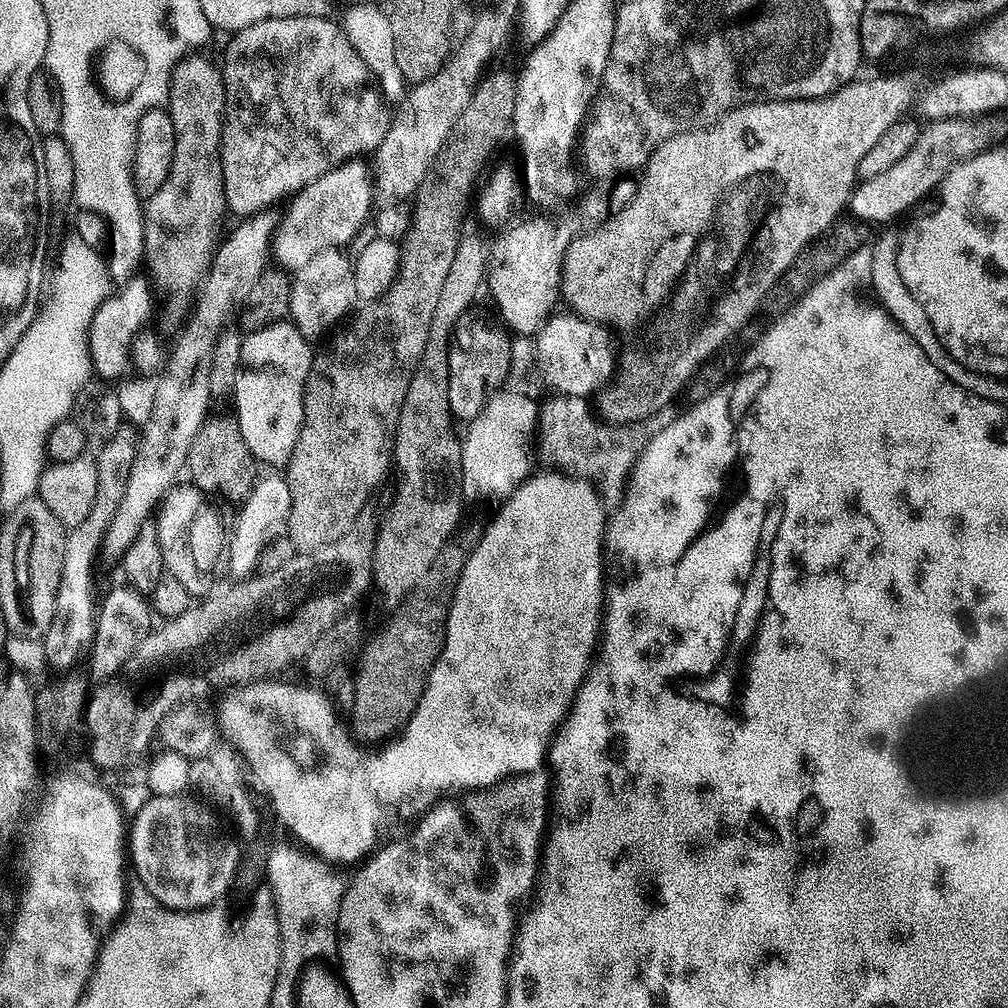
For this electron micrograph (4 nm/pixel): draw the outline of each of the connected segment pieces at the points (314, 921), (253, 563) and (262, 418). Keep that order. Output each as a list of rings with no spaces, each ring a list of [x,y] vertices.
[[[286,842],[274,845],[266,858],[266,880],[276,898],[276,913],[279,920],[280,959],[279,976],[275,980],[275,988],[278,992],[284,990],[295,991],[305,970],[314,963],[323,961],[322,958],[332,957],[339,947],[339,920],[341,902],[343,900],[344,884],[337,880],[335,872],[327,861],[304,851],[297,845],[290,846]]]
[[[276,472],[253,483],[248,497],[241,508],[234,530],[230,532],[229,544],[227,547],[227,559],[230,558],[230,572],[238,578],[237,580],[249,579],[255,570],[260,556],[264,550],[278,538],[286,536],[288,532],[289,520],[292,517],[293,495],[287,479]]]
[[[279,322],[249,331],[240,346],[238,361],[244,367],[236,376],[236,416],[240,436],[246,442],[253,461],[273,464],[271,467],[276,470],[283,469],[291,459],[304,426],[304,388],[308,385],[314,359],[314,351],[308,344],[311,344],[309,337],[295,324]]]

